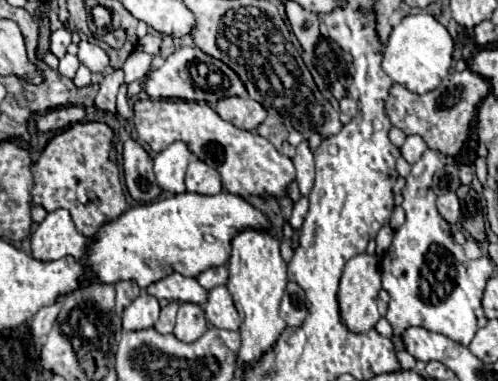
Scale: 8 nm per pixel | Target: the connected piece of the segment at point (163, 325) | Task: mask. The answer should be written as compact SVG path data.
M169 302L165 308L161 308L161 316L155 324L155 330L161 334L171 334L173 326L175 326L175 314L177 314L179 302Z

